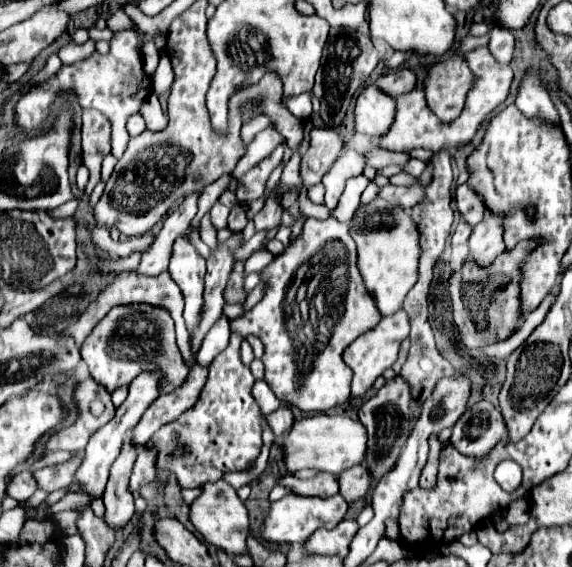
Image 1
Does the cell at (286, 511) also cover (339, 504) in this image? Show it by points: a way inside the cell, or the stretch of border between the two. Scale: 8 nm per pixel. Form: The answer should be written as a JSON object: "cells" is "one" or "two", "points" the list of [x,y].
{"cells":"one","points":[[312,506]]}

